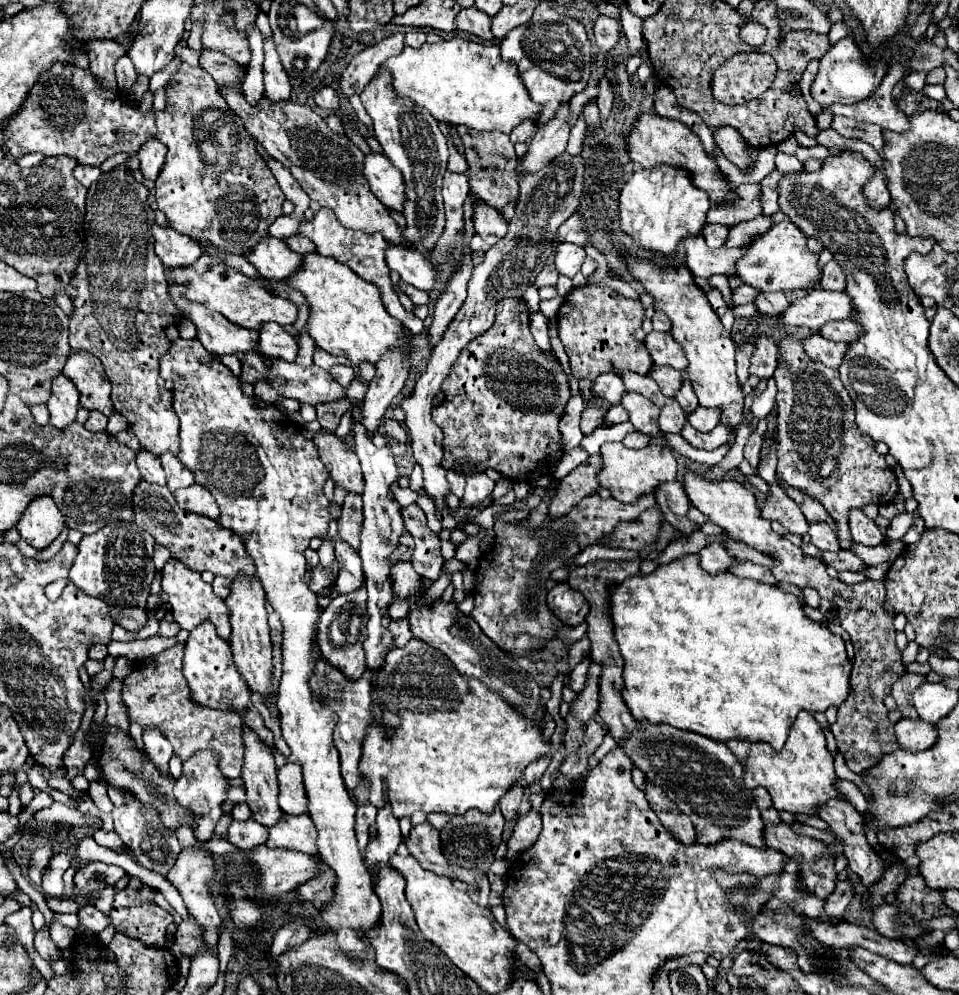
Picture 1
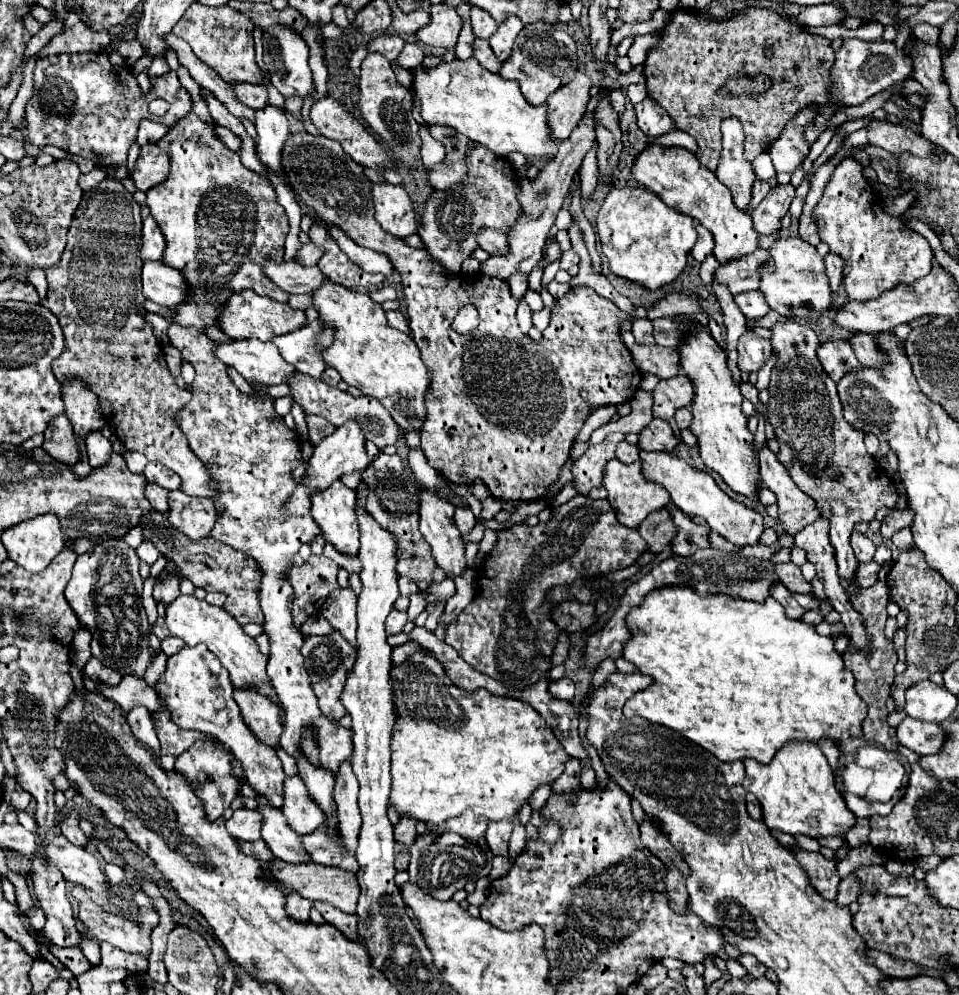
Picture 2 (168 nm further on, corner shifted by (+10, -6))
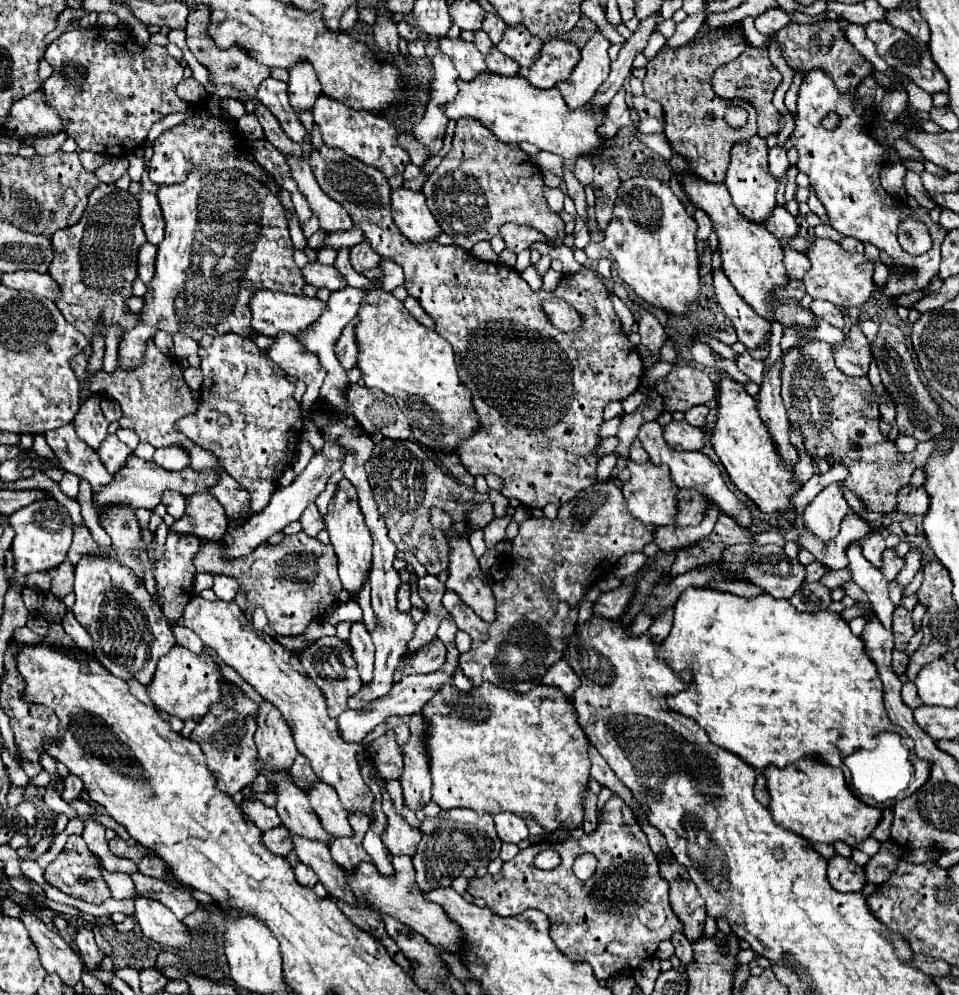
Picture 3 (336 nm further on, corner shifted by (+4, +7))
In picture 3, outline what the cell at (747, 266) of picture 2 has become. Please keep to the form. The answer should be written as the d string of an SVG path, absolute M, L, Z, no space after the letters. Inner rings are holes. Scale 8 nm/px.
M785 245L783 251L785 251L783 263L785 263L787 275L789 275L791 279L801 279L801 277L809 271L809 267L811 267L807 255L805 255L805 253L799 253L799 251L795 251L795 249L791 249L789 245Z

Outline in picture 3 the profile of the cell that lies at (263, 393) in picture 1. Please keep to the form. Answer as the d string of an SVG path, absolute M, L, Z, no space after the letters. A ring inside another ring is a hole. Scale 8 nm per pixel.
M281 333L273 339L273 345L267 349L269 359L273 359L287 375L305 381L307 391L303 403L309 407L317 397L321 383L325 379L325 369L319 363L319 357L313 351L307 351L295 335Z

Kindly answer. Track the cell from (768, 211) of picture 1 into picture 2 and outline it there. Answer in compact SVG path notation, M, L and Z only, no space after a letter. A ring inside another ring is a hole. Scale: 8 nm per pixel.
M775 184L761 204L751 212L753 228L759 234L775 234L779 230L779 220L789 212L789 204L795 198L793 184Z

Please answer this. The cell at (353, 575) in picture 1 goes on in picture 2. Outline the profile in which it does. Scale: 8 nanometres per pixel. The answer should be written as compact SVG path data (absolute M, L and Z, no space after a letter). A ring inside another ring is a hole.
M349 586L337 588L325 600L321 614L327 618L327 622L333 628L337 628L351 644L357 646L357 642L355 642L355 628L357 628L355 604L357 604L357 596L355 596L353 588L349 588Z

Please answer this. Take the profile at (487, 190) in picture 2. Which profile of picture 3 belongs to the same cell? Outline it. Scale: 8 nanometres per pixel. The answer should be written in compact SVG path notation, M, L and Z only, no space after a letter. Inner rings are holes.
M469 117L457 121L451 151L427 177L421 191L439 227L465 251L483 239L489 241L505 223L535 227L549 239L567 235L565 223L545 201L543 175L531 157L519 145L503 145L489 129Z

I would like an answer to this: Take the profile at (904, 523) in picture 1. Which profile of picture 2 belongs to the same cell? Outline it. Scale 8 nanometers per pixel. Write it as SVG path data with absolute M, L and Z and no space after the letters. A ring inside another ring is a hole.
M905 508L905 510L895 510L895 512L887 514L887 516L883 518L883 526L881 526L881 534L883 534L883 538L889 540L897 530L907 528L911 520L913 520L913 512L907 510L907 508Z

